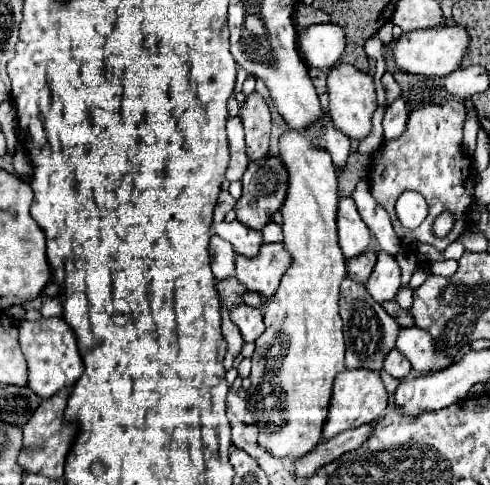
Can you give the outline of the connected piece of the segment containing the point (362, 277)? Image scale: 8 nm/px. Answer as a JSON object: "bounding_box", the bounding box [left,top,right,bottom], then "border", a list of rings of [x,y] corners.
{"bounding_box":[348,251,376,283],"border":[[[366,251],[358,257],[354,257],[350,263],[348,263],[348,277],[358,281],[358,283],[366,283],[372,269],[376,265],[376,253],[374,251]]]}

